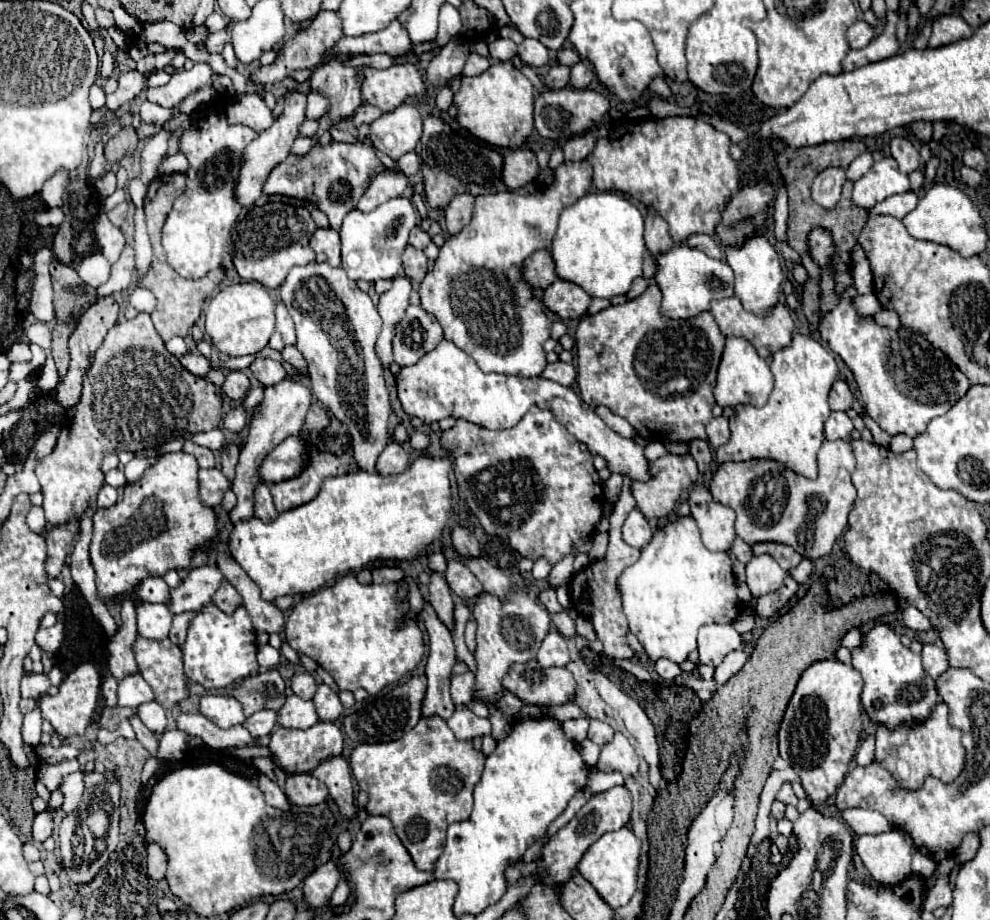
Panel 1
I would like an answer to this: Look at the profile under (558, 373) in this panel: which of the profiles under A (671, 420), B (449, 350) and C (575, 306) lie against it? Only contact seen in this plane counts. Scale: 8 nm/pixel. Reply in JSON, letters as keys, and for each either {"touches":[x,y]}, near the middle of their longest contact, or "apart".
{"A":{"touches":[575,372]},"B":{"touches":[554,381]},"C":"apart"}

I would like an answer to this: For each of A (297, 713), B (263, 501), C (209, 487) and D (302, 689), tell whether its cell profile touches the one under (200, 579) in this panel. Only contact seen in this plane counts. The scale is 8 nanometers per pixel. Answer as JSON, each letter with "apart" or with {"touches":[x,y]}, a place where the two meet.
{"A":"apart","B":"apart","C":"apart","D":"apart"}

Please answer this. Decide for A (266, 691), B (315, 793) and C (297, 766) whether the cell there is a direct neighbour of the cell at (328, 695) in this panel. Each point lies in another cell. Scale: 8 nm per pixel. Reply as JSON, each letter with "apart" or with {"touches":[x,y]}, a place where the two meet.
{"A":"apart","B":"apart","C":{"touches":[327,721]}}

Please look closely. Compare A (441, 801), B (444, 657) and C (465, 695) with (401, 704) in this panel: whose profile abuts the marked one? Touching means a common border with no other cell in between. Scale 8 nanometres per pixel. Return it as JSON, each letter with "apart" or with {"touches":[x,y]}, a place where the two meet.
{"A":{"touches":[392,740]},"B":{"touches":[425,693]},"C":"apart"}

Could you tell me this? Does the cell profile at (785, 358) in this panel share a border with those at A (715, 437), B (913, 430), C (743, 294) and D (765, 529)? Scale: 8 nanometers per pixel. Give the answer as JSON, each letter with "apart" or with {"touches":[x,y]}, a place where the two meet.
{"A":{"touches":[729,435]},"B":{"touches":[829,349]},"C":"apart","D":{"touches":[781,464]}}

